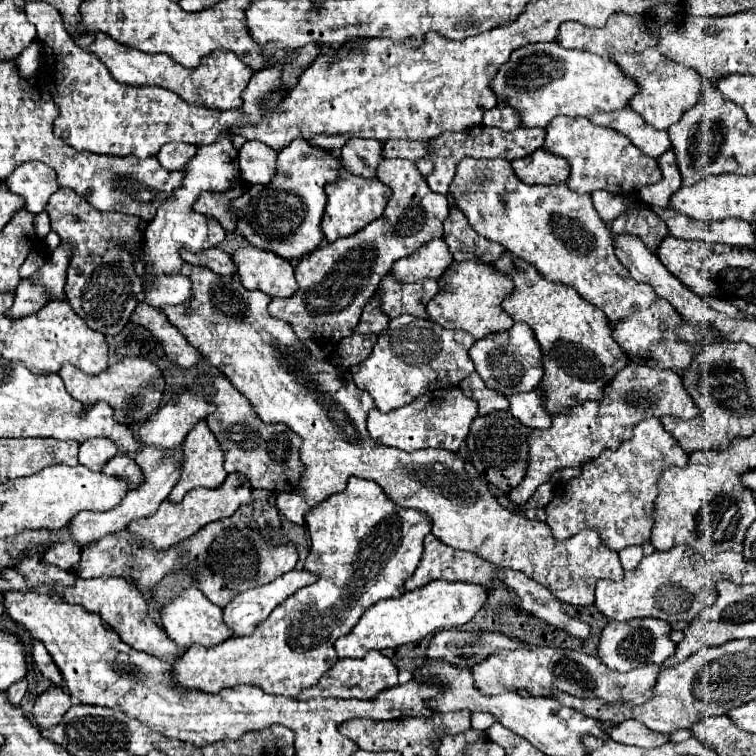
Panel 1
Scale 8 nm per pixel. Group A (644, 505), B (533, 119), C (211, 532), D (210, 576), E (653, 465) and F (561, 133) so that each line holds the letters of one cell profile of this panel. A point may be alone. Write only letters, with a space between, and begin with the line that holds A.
A E
B
C D
F

